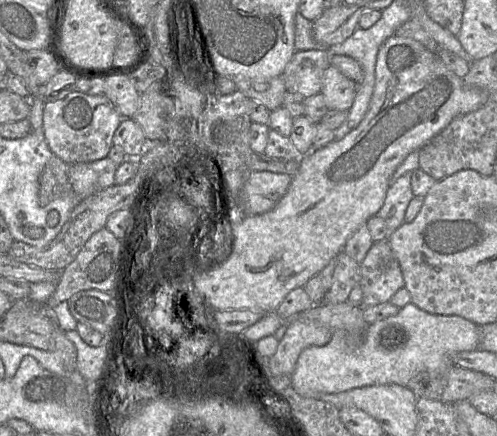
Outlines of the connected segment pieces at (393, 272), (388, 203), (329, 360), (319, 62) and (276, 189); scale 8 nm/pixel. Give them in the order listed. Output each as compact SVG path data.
M387 239L374 242L360 263L362 307L389 302L404 287L398 260Z
M411 172L403 174L389 186L384 204L376 215L385 221L390 232L404 223L406 209L413 197Z
M410 302L400 308L396 315L369 324L360 340L353 340L343 330L332 330L327 344L305 348L290 376L291 385L299 395L313 399L370 385L398 384L408 387L410 380L420 372L427 372L430 377L441 377L451 366L456 365L456 354L478 349L479 342L479 325L457 315L431 314Z
M328 49L295 51L283 73L287 91L305 98L320 93L324 71L330 66L330 56Z
M251 171L240 192L242 215L263 214L272 210L287 192L292 176L271 171Z

